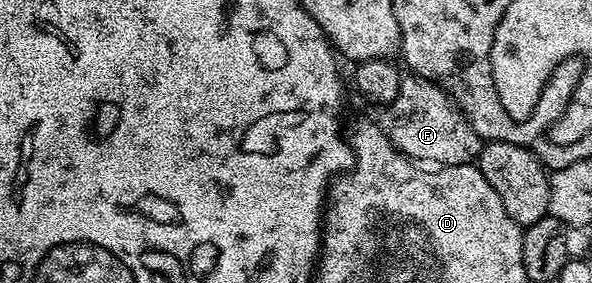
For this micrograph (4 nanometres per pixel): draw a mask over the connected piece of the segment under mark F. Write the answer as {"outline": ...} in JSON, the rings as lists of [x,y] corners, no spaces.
{"outline":[[[405,75],[396,100],[378,116],[381,129],[397,150],[417,162],[434,166],[462,166],[473,163],[484,145],[449,94],[426,77]]]}

